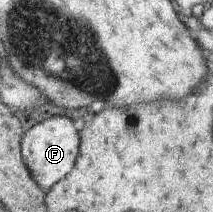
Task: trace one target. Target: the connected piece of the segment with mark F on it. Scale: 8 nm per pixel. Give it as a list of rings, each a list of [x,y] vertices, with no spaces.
[[[64,115],[52,116],[41,123],[36,123],[25,132],[22,141],[23,157],[38,184],[46,190],[72,172],[80,145],[80,131],[76,130],[72,119]]]

